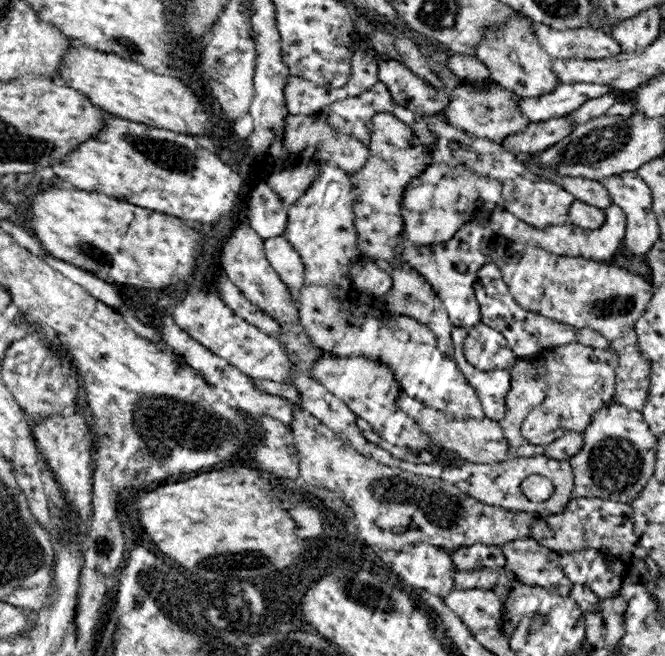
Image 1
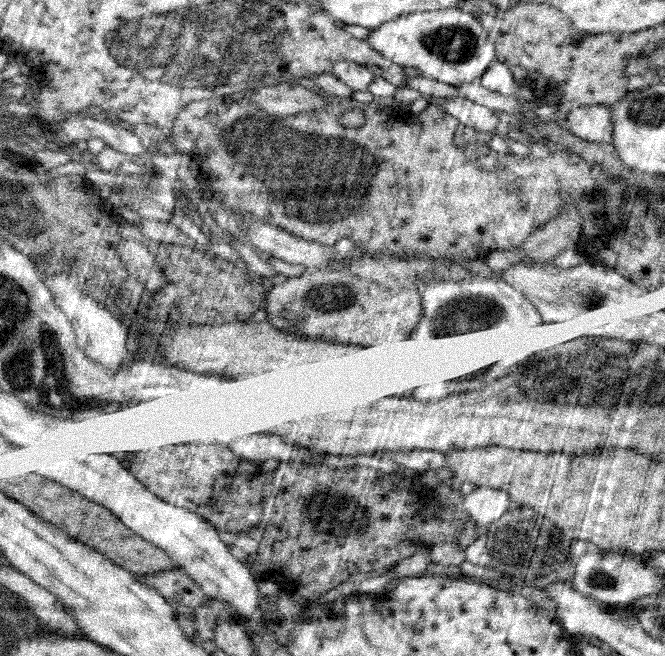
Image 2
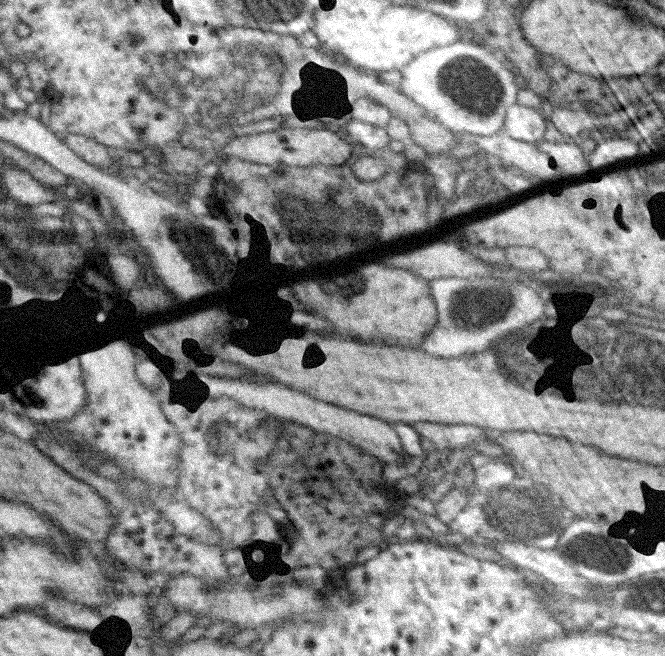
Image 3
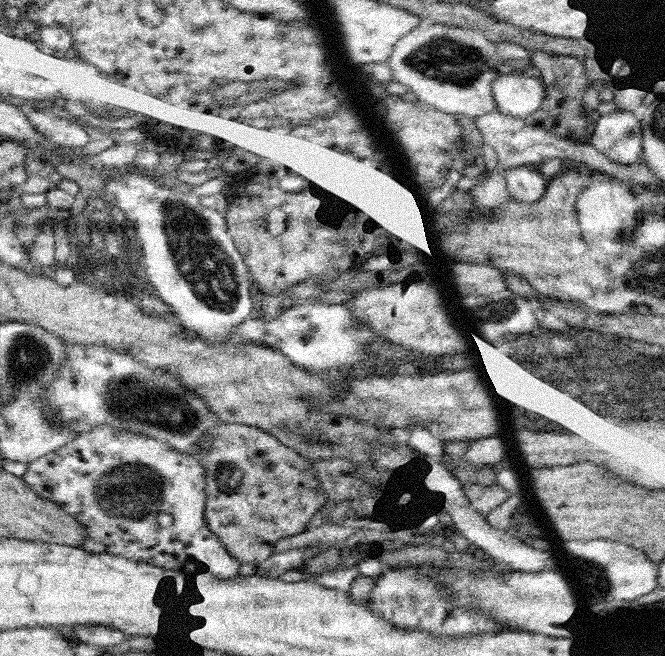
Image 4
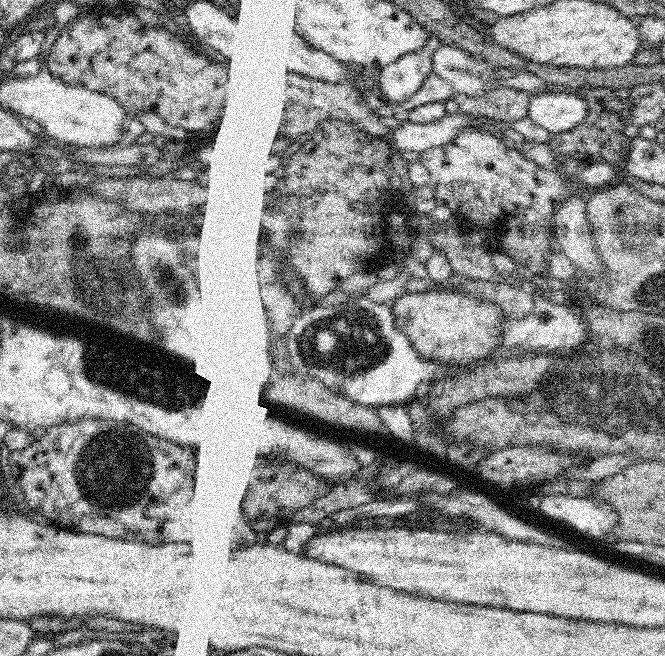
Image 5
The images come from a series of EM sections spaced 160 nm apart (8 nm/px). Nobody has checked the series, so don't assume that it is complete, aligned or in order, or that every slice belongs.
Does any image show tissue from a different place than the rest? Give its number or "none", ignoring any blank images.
1

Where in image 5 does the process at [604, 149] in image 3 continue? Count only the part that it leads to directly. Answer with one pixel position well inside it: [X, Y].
[648, 160]

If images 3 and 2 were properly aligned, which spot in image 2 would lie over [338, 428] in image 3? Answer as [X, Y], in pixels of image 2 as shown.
[350, 470]

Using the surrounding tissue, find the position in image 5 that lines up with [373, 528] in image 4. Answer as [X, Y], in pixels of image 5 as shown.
[389, 500]

